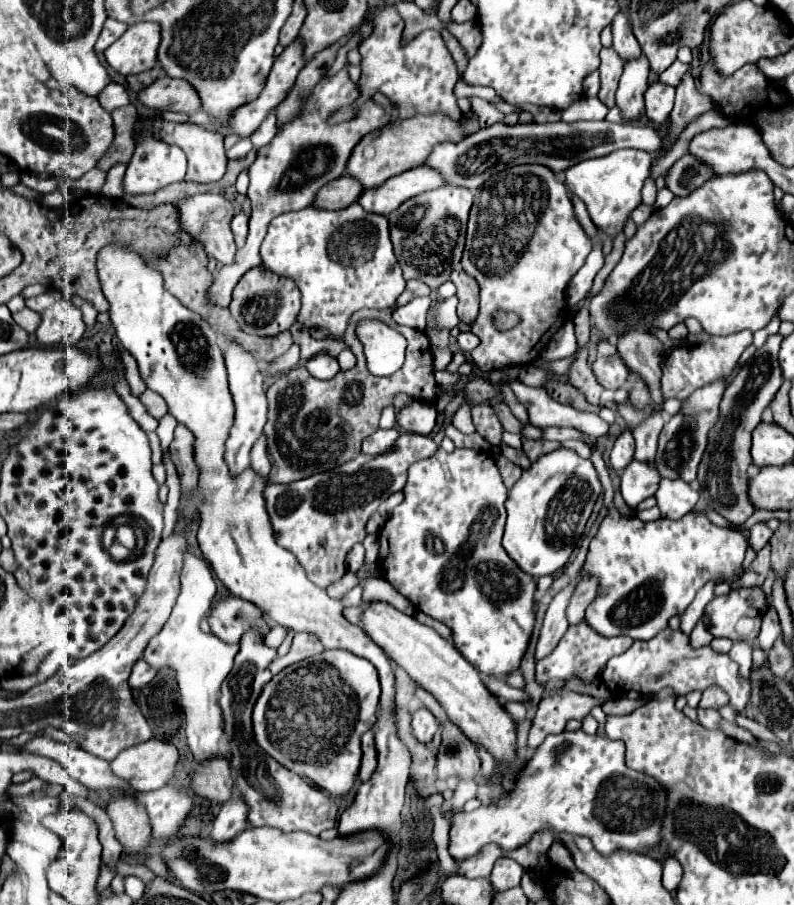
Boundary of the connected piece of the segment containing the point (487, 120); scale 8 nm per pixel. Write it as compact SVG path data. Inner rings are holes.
M471 97L470 103L473 111L479 116L481 127L493 125L504 117L503 113L481 98Z

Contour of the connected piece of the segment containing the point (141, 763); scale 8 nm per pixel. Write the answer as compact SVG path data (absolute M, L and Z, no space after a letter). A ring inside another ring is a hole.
M149 739L119 753L119 757L111 761L111 771L135 791L153 791L167 785L177 759L179 753L171 743Z

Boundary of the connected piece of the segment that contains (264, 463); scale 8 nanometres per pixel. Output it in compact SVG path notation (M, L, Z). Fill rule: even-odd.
M265 433L255 441L255 445L251 447L251 467L259 473L259 475L265 475L269 473L271 469L271 463L267 459L267 439L265 439Z

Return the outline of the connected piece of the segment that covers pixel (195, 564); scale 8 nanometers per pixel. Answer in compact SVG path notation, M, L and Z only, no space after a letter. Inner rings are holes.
M185 551L181 569L181 591L171 611L171 617L163 629L149 641L143 659L159 671L161 667L171 667L175 671L177 691L181 693L181 709L185 713L185 733L191 753L197 761L205 761L219 755L219 737L223 735L223 719L219 709L219 687L233 667L233 659L239 653L239 645L223 643L213 633L201 631L199 623L209 613L213 597L217 593L215 579L205 559L195 557Z

